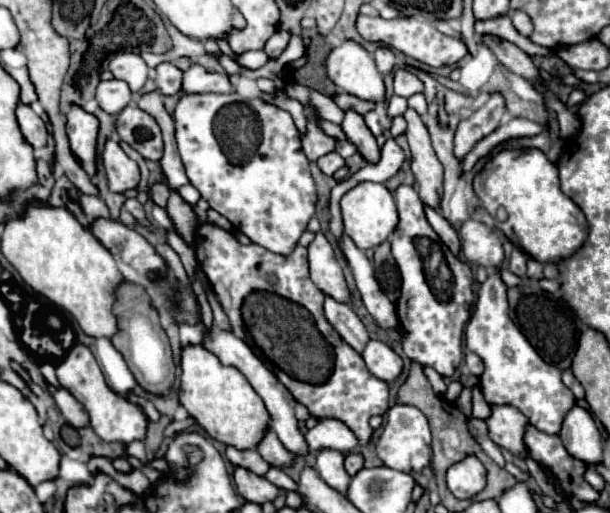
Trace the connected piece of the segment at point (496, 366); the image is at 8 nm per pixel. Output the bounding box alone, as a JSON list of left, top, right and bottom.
[465,232,575,434]

